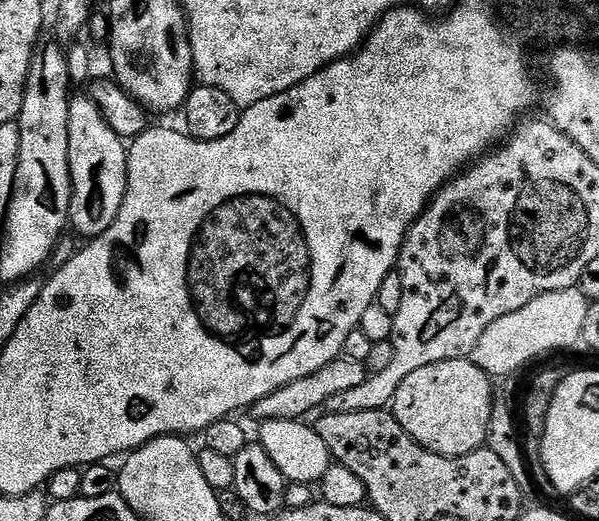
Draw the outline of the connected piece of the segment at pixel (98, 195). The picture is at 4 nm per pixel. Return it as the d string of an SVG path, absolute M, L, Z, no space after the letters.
M90 97L72 98L69 109L69 169L71 170L71 222L70 230L76 231L83 241L101 238L117 221L127 192L127 153L124 140L119 139L105 121L99 106Z

